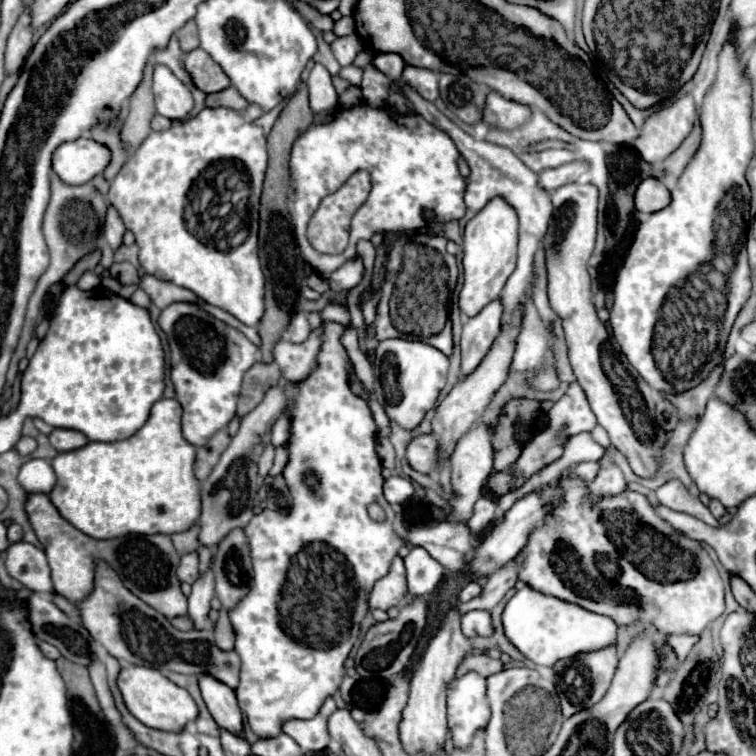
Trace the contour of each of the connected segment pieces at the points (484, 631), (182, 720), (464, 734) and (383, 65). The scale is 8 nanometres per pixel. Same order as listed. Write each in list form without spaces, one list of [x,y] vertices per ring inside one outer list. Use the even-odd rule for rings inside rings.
[[[470,611],[462,617],[462,633],[466,637],[492,637],[494,625],[488,611]]]
[[[134,665],[124,667],[118,677],[118,687],[120,687],[124,703],[132,711],[132,715],[152,729],[178,733],[186,727],[186,723],[190,723],[198,717],[198,705],[194,703],[190,693],[186,689],[178,687],[176,683],[172,683],[158,669],[134,667]]]
[[[470,671],[448,687],[448,725],[456,747],[468,747],[476,729],[486,727],[490,707],[486,707],[486,679]]]
[[[378,53],[374,57],[374,65],[376,65],[376,69],[380,69],[390,79],[400,79],[400,75],[402,75],[402,71],[406,67],[404,59],[400,55],[396,55],[396,53]]]

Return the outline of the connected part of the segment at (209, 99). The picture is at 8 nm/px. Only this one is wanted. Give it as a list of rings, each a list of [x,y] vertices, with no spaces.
[[[234,87],[206,95],[204,103],[206,103],[206,107],[226,107],[226,109],[234,109],[234,111],[244,111],[248,107],[246,99],[242,99],[242,95]]]

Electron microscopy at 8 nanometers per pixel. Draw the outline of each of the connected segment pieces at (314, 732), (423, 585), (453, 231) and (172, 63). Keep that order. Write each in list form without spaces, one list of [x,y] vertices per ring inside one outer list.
[[[328,697],[324,701],[322,709],[312,719],[290,719],[282,723],[282,731],[290,735],[306,753],[322,751],[328,747],[330,735],[326,731],[326,719],[330,717],[330,711],[334,711],[334,699]]]
[[[414,547],[404,559],[410,595],[432,593],[442,577],[442,565],[424,547]]]
[[[448,221],[448,223],[444,223],[444,235],[446,235],[446,239],[452,239],[458,247],[462,245],[462,235],[460,235],[458,221]]]
[[[172,37],[170,39],[170,43],[168,43],[168,47],[166,49],[162,49],[162,51],[156,51],[156,63],[160,63],[160,65],[166,65],[184,85],[188,85],[190,89],[194,89],[196,85],[194,85],[194,81],[192,81],[192,77],[190,77],[190,73],[186,71],[186,67],[184,67],[184,51],[180,49],[180,45],[178,45],[178,39],[176,37]]]

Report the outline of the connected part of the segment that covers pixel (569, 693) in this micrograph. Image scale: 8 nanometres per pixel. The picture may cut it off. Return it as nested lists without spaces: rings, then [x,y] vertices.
[[[610,645],[598,651],[588,651],[588,653],[578,653],[570,659],[562,659],[554,665],[556,671],[556,693],[560,697],[560,707],[564,717],[574,715],[576,711],[582,711],[586,707],[592,707],[602,699],[602,695],[608,691],[610,681],[614,677],[618,665],[618,647]]]

